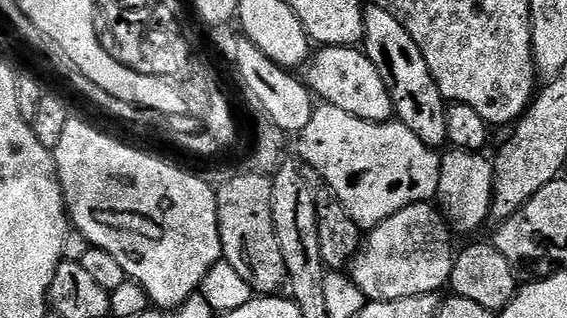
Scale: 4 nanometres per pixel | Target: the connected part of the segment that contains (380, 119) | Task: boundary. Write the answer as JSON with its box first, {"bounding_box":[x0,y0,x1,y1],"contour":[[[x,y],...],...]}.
{"bounding_box":[304,47,395,124],"contour":[[[319,47],[305,65],[305,72],[304,83],[319,101],[331,104],[332,106],[340,106],[340,110],[345,110],[349,116],[355,116],[364,122],[384,124],[395,119],[392,94],[388,94],[388,86],[384,82],[384,78],[380,78],[380,70],[376,70],[376,66],[372,63],[372,58],[368,58],[368,54],[361,47]]]}

